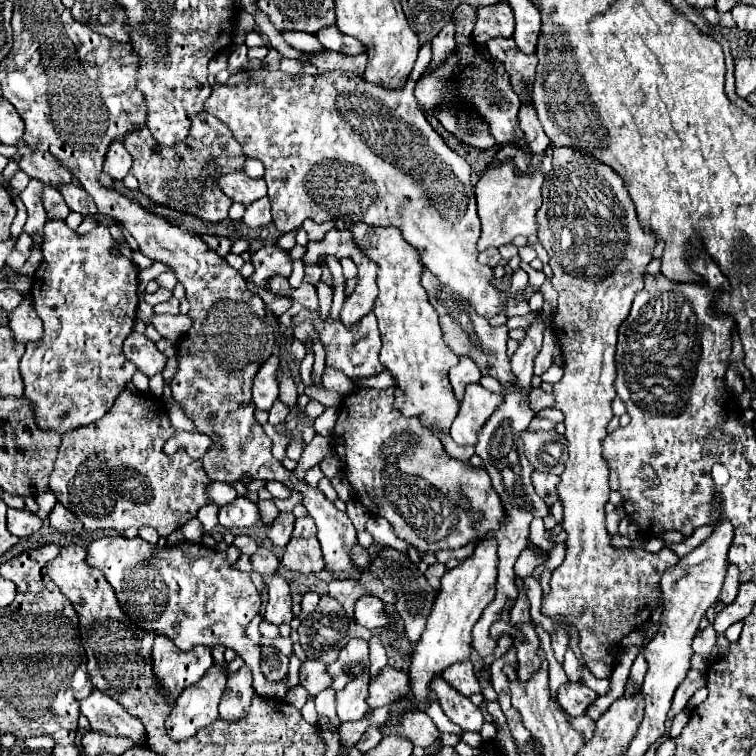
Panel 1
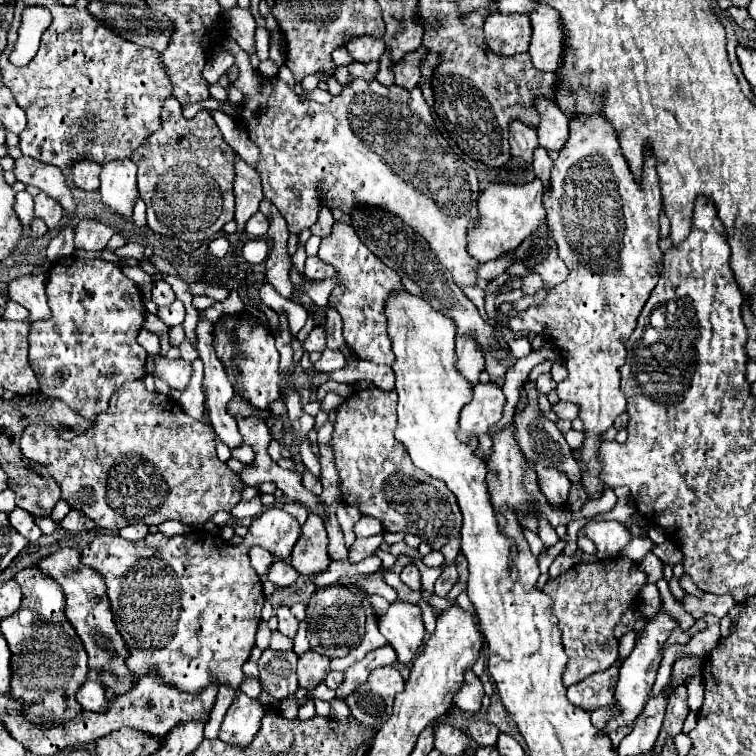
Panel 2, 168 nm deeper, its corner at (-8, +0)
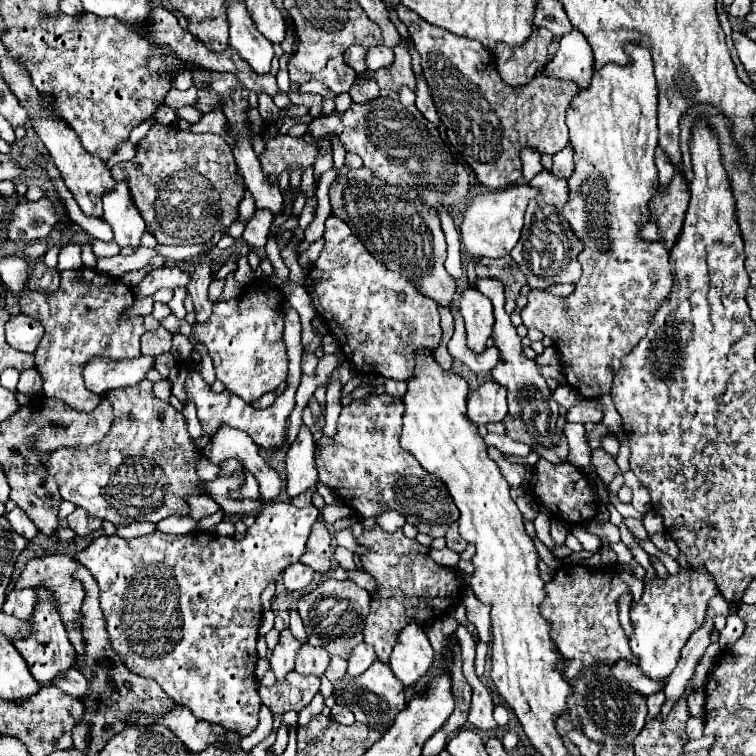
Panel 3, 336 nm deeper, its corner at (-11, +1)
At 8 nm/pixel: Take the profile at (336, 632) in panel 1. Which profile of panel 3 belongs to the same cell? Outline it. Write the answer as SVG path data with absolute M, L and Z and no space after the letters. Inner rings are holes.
M327 579L315 591L301 597L295 609L301 615L303 625L307 629L307 643L309 645L319 645L329 655L337 655L341 659L347 659L349 651L359 641L363 641L363 621L369 613L369 603L371 603L371 595L365 589L361 589L359 585L355 585L353 581Z

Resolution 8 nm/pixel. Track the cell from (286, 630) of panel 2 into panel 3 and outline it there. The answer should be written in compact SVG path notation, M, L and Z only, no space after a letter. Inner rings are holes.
M289 629L281 631L281 641L279 645L273 649L271 655L271 671L275 673L277 681L283 681L287 677L287 673L293 671L293 663L295 663L295 655L299 651L301 643L291 635Z

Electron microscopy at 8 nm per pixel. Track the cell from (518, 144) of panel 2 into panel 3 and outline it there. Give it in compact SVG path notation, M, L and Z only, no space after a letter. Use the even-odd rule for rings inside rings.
M523 149L521 151L521 163L523 163L523 179L529 183L537 173L543 171L539 153L535 149Z

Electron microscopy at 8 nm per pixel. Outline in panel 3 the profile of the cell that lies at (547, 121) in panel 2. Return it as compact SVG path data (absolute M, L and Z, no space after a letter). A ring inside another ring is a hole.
M565 147L565 149L561 149L559 153L553 155L553 169L551 169L551 173L555 173L555 177L567 179L567 177L571 177L573 171L575 171L575 165L573 165L571 147Z

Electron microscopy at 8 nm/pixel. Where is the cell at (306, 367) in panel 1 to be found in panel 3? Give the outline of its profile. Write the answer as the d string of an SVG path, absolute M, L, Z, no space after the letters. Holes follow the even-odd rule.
M316 196L307 200L305 208L301 212L299 219L298 219L299 226L302 229L305 230L309 226L309 224L312 222L312 220L314 219L316 207L317 207Z

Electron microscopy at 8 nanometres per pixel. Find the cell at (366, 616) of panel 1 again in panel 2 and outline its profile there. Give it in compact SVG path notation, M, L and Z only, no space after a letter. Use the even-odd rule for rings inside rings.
M408 602L390 604L388 612L378 616L378 630L396 650L398 662L410 662L424 640L424 624L420 608Z

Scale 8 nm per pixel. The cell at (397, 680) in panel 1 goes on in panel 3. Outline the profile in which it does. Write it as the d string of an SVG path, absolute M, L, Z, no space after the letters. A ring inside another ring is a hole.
M375 661L359 677L345 675L343 681L335 681L333 683L333 699L337 705L351 709L359 723L371 725L371 729L379 729L379 733L385 733L393 725L397 713L401 713L407 705L403 685L393 677L393 671L389 669L389 665L381 663L381 661Z

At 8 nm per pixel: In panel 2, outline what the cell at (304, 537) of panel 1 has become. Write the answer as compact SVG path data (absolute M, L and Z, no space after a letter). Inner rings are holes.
M310 514L306 524L302 526L302 534L296 542L296 548L290 554L292 566L300 574L318 574L328 568L328 536L324 528L324 520L316 514Z

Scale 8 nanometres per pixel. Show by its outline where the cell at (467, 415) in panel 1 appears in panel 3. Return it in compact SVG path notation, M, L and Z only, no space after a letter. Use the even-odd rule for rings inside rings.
M487 381L479 385L467 397L467 417L477 425L501 421L505 415L507 415L505 389L495 381Z

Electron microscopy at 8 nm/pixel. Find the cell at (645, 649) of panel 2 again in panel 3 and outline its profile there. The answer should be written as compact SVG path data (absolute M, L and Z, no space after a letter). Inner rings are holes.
M681 567L677 575L669 575L667 579L655 577L645 583L641 599L631 605L633 633L629 635L629 645L639 657L639 667L647 677L667 679L671 675L671 669L675 669L687 637L691 637L691 633L703 625L709 599L719 593L721 591L715 585L711 573L707 573L707 569L695 567Z

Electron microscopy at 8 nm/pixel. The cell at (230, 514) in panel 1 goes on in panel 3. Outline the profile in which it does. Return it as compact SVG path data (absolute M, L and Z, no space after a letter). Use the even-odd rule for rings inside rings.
M207 495L187 497L187 505L191 505L191 517L195 521L203 519L205 515L213 515L215 511L219 511L219 505L211 497L207 497Z

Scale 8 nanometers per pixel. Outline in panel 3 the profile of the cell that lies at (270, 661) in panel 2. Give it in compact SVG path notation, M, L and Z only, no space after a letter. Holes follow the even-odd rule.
M291 671L283 683L265 687L259 693L261 701L271 709L273 715L301 711L319 693L319 677L307 677Z

